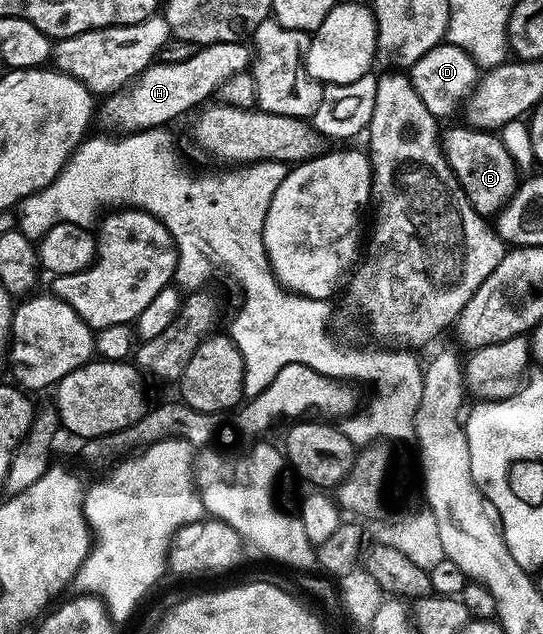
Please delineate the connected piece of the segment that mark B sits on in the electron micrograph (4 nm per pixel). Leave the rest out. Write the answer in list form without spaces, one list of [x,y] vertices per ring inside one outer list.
[[[461,126],[444,131],[443,153],[448,158],[449,167],[455,172],[467,200],[471,200],[475,212],[482,216],[496,216],[517,191],[517,166],[513,163],[508,148],[496,138],[496,133]]]

